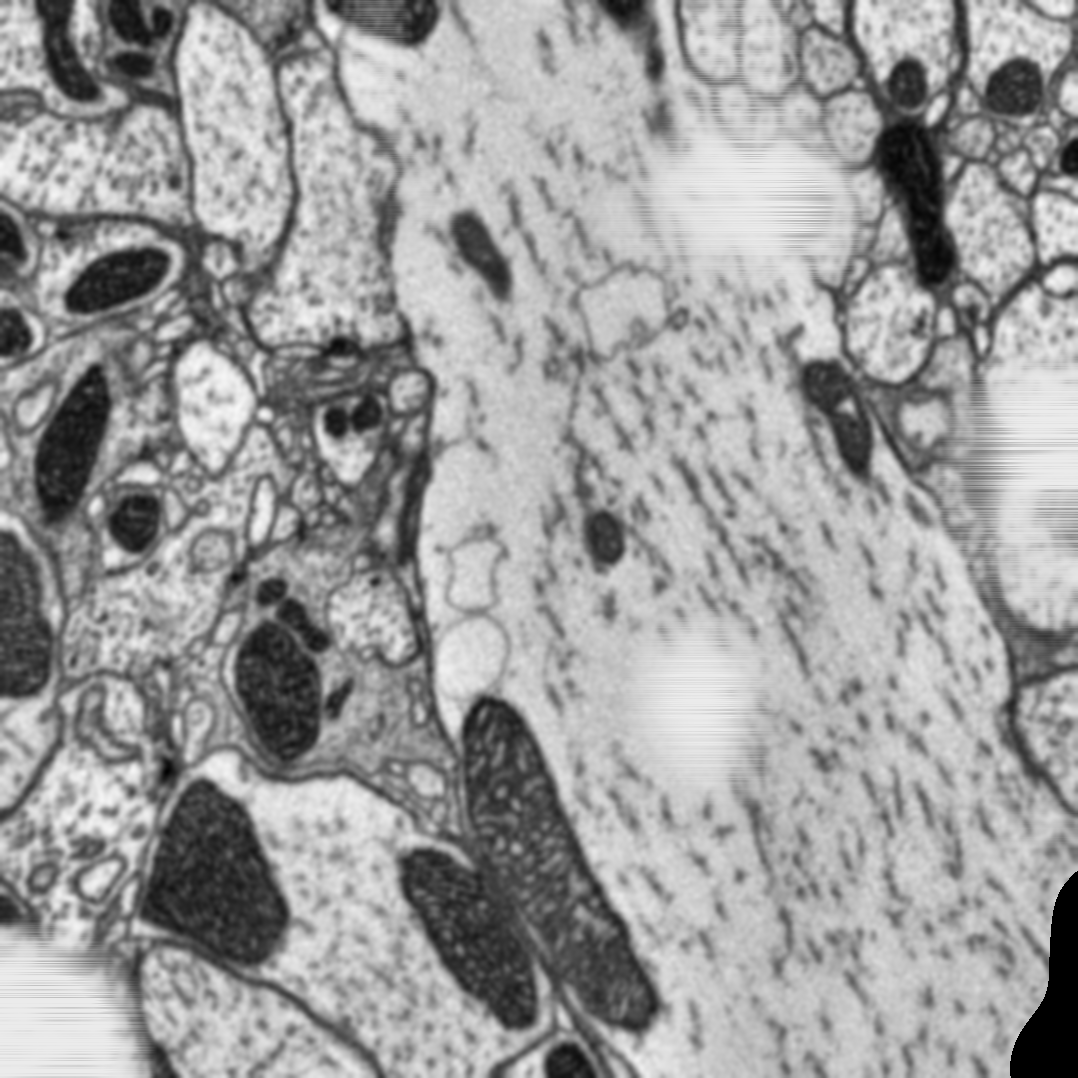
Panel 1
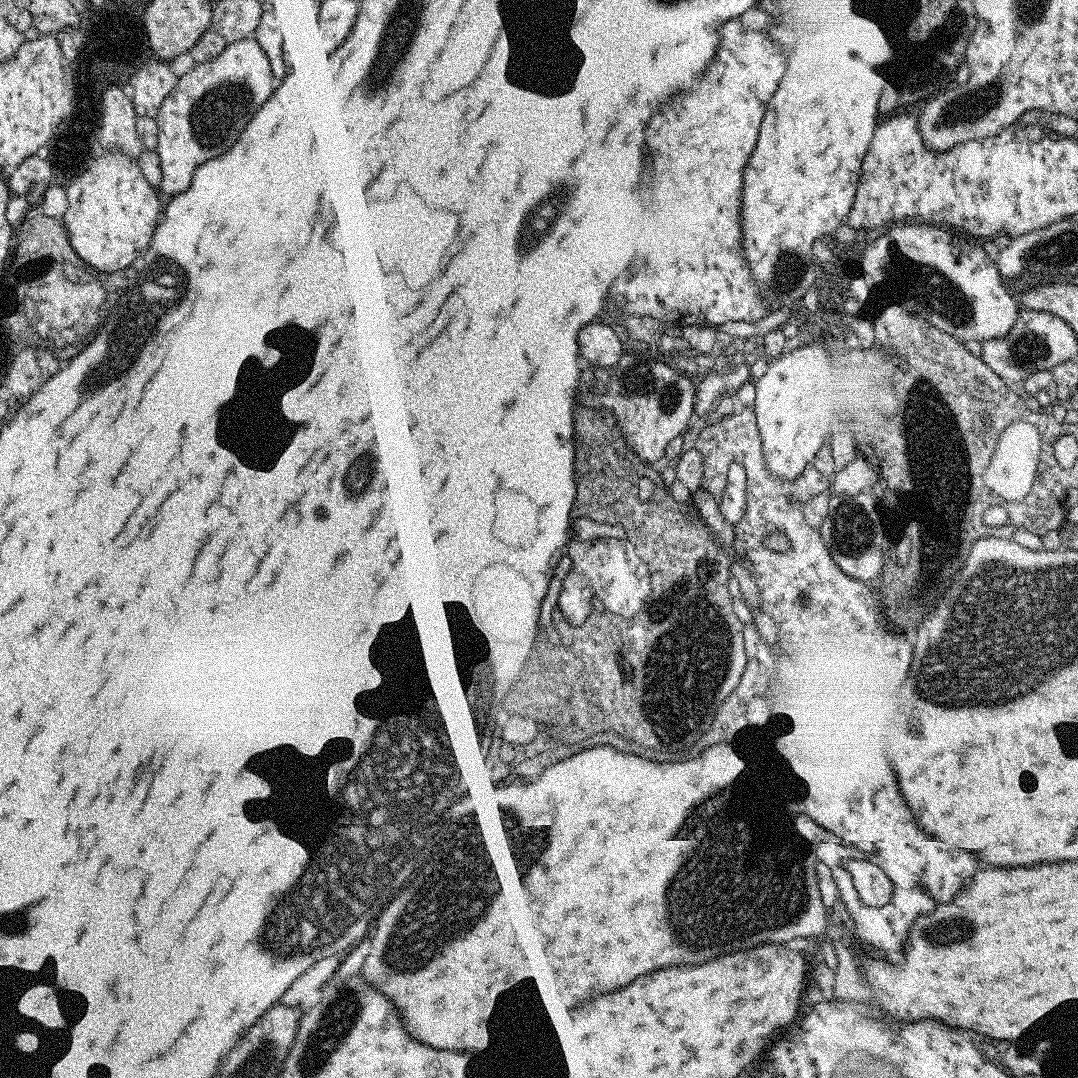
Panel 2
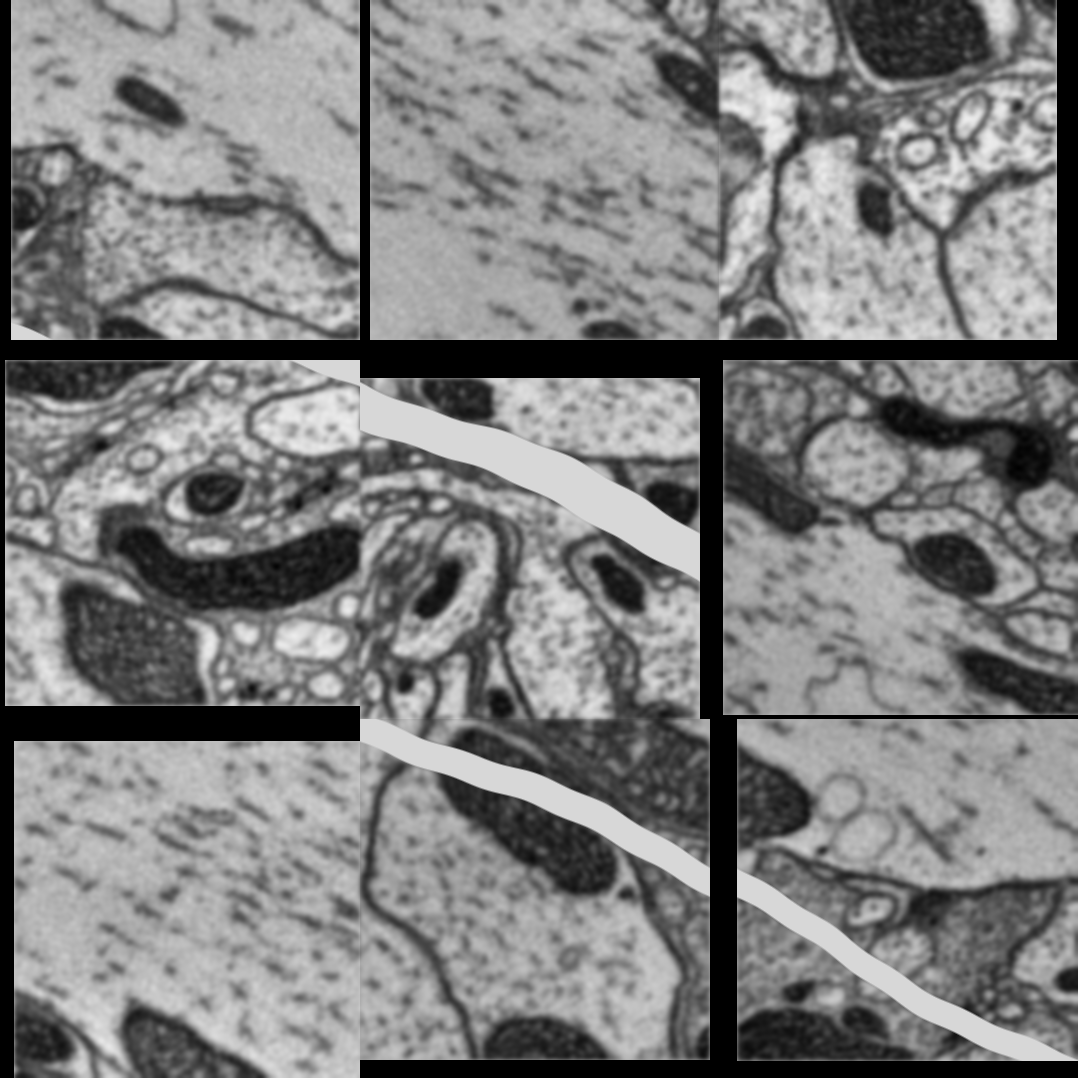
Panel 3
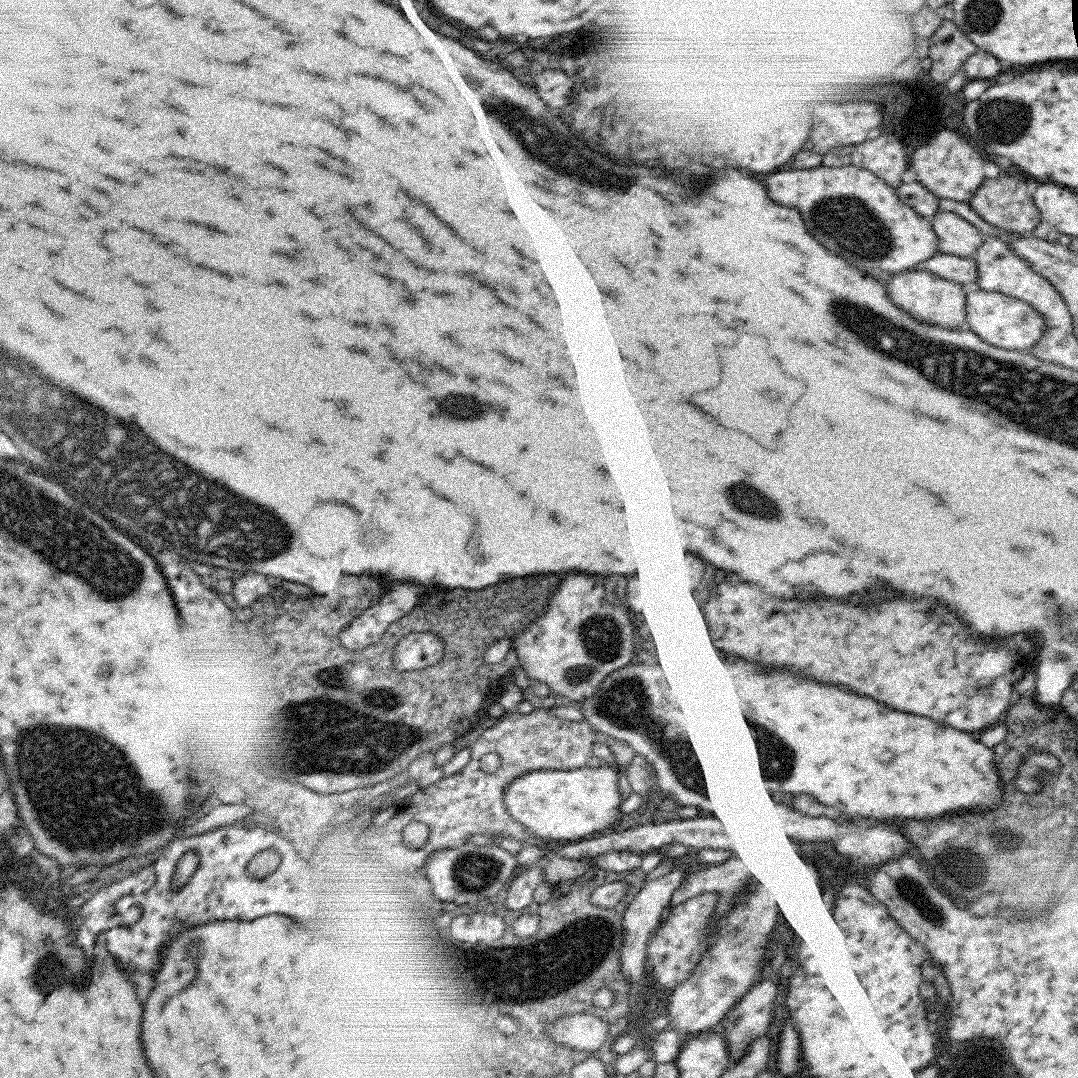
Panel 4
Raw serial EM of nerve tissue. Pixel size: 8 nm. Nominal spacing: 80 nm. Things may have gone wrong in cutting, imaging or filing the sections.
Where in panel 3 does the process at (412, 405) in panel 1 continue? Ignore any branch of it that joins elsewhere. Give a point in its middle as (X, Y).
(57, 166)

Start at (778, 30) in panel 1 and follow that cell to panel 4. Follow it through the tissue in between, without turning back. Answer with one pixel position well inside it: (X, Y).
(999, 271)

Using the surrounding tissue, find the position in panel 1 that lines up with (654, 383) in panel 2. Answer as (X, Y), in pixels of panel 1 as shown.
(357, 418)

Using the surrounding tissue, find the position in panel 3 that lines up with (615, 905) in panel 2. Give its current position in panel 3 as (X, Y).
(534, 976)

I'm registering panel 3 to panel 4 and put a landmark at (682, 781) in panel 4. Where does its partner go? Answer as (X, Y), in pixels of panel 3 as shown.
(421, 393)

